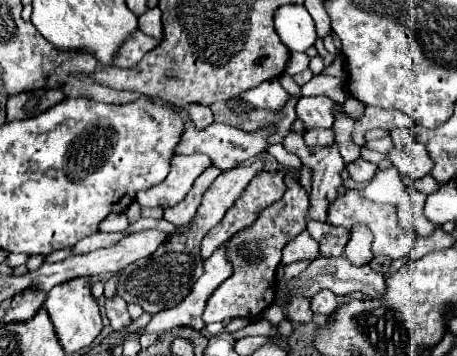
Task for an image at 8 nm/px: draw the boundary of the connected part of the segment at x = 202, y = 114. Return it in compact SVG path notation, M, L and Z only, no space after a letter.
M191 104L189 106L189 114L191 114L191 118L193 118L193 122L195 122L197 128L205 128L205 126L209 126L213 122L213 112L211 112L209 106Z

